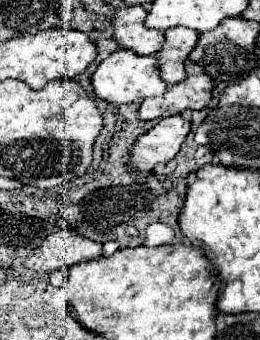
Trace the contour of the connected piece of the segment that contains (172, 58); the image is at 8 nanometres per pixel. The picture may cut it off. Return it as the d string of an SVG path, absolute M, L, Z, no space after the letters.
M172 27L166 31L166 47L158 51L158 59L160 59L162 79L166 79L168 85L186 79L184 63L192 53L192 49L198 45L198 39L200 33L188 27Z

